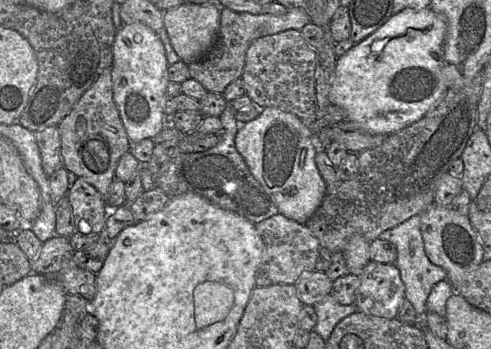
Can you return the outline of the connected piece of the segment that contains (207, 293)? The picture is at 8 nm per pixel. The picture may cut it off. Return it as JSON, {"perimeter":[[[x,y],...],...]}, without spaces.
{"perimeter":[[[205,281],[195,287],[193,299],[195,323],[201,329],[227,316],[233,305],[234,295],[225,283]]]}

